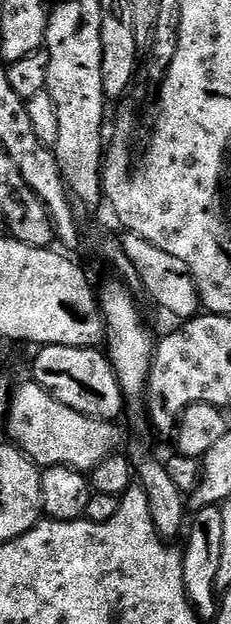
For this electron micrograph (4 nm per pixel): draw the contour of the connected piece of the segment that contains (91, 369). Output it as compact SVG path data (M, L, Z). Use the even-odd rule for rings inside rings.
M47 344L37 349L38 357L34 360L33 383L39 384L46 392L64 402L72 410L97 420L117 421L117 416L124 412L124 397L118 376L110 365L109 355L97 347L77 348Z

